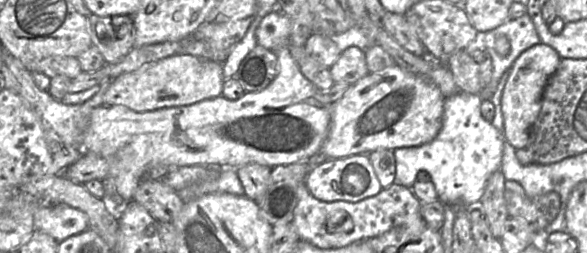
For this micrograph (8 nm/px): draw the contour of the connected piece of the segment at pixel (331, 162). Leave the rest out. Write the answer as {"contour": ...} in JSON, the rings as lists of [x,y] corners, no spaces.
{"contour":[[[366,154],[328,159],[315,167],[311,167],[306,176],[305,184],[312,196],[324,202],[358,202],[378,194],[383,189]]]}

